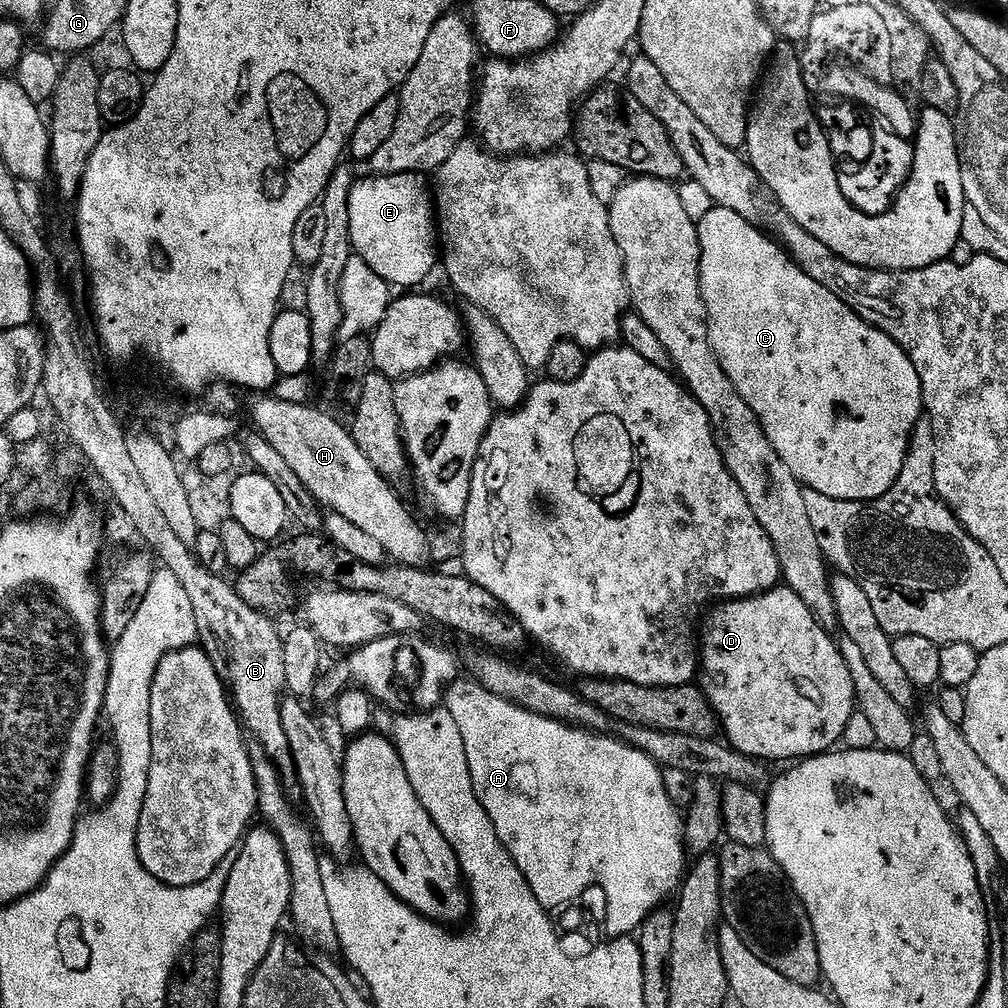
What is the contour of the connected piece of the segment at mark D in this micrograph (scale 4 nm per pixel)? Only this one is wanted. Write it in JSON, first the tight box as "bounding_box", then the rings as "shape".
{"bounding_box":[698,586,857,762],"shape":[[[777,586],[768,589],[767,592],[758,592],[755,596],[742,596],[738,600],[717,603],[707,613],[702,624],[702,647],[698,652],[698,684],[703,688],[710,706],[716,711],[719,727],[728,735],[726,740],[731,747],[742,754],[754,757],[755,760],[799,762],[809,756],[818,756],[822,752],[835,749],[843,741],[846,722],[850,722],[853,712],[857,711],[856,691],[850,678],[850,670],[840,653],[839,643],[828,636],[831,636],[829,629],[818,623],[810,606],[806,606],[806,602],[802,602],[802,598],[798,598],[798,594],[794,594],[794,590],[787,586]]]}

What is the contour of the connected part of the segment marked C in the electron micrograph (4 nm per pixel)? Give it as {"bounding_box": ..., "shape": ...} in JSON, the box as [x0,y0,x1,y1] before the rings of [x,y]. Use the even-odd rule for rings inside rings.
{"bounding_box":[696,207,924,501],"shape":[[[712,207],[698,223],[696,233],[700,239],[700,289],[704,309],[708,311],[712,349],[722,370],[726,370],[726,378],[730,378],[730,382],[734,382],[734,390],[742,394],[742,402],[754,410],[758,422],[764,427],[766,438],[770,438],[770,446],[778,450],[778,458],[790,466],[790,474],[794,474],[794,478],[805,488],[818,490],[818,494],[826,494],[826,498],[866,501],[886,494],[890,486],[894,486],[898,474],[902,474],[908,443],[912,441],[912,432],[924,412],[922,382],[918,378],[918,370],[914,370],[914,362],[910,362],[907,354],[881,328],[868,324],[858,313],[850,310],[850,306],[846,306],[838,294],[830,294],[822,282],[814,282],[814,278],[803,272],[771,236],[746,222],[746,218],[734,214],[734,210]]]}

